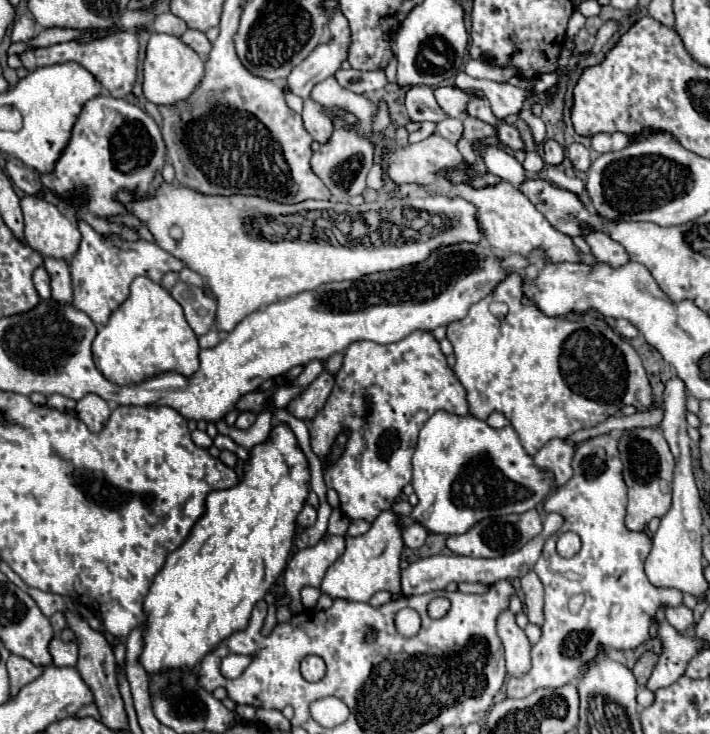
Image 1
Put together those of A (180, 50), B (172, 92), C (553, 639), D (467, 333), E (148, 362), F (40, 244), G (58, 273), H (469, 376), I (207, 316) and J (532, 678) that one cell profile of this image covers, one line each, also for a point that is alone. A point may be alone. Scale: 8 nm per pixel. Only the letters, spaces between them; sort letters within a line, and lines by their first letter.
A B
C J
D H
E
F
G
I

